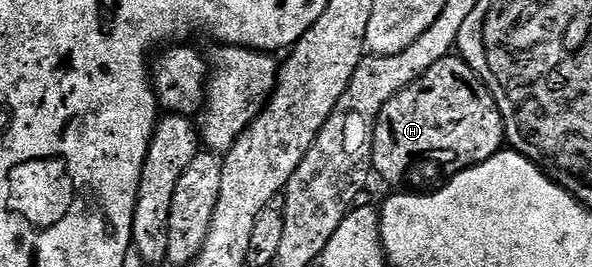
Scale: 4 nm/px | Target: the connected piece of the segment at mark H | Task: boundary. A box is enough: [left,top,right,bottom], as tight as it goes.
[372,55,505,181]

